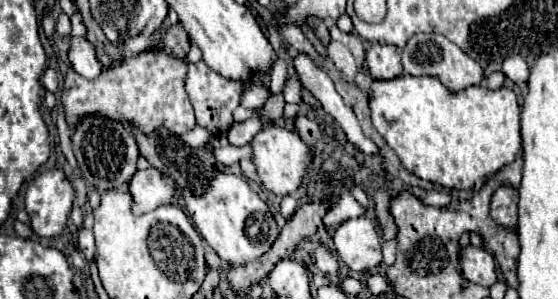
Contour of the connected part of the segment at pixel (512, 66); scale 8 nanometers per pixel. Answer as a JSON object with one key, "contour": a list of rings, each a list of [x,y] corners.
{"contour":[[[508,56],[502,64],[502,72],[506,74],[508,80],[512,80],[514,84],[520,84],[520,82],[526,82],[528,80],[528,64],[522,56]]]}

